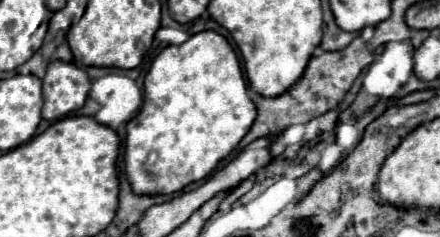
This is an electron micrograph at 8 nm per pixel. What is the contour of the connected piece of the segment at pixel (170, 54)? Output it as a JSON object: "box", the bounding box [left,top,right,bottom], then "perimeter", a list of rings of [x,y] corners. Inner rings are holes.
{"box":[124,31,256,195],"perimeter":[[[202,31],[202,33],[196,33],[192,35],[188,41],[184,41],[182,45],[168,45],[166,49],[160,51],[160,55],[154,59],[150,71],[146,73],[144,77],[144,103],[142,103],[142,109],[140,113],[128,121],[126,125],[126,141],[124,141],[124,173],[126,173],[126,179],[130,181],[132,185],[132,193],[136,195],[170,195],[170,193],[176,193],[180,191],[182,187],[194,183],[194,181],[202,181],[206,179],[222,159],[226,159],[240,143],[240,139],[248,133],[248,129],[252,127],[256,119],[256,107],[254,103],[250,101],[248,97],[248,89],[246,89],[246,81],[244,81],[244,75],[242,75],[242,69],[240,69],[240,63],[230,47],[230,43],[218,35],[216,31]]]}

